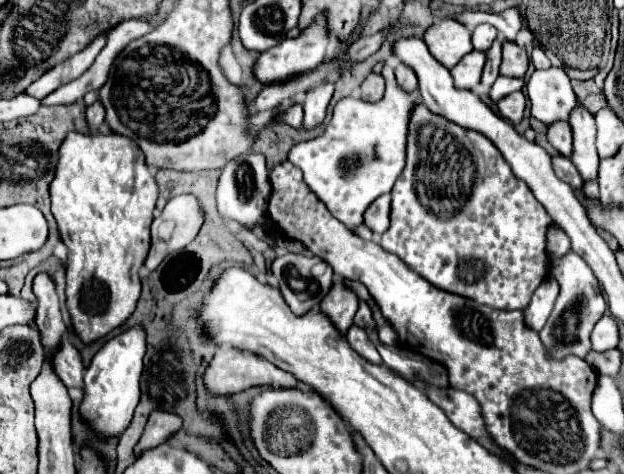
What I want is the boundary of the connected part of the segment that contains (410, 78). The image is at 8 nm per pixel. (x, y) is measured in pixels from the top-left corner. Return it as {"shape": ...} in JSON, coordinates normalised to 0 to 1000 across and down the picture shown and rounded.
{"shape":[[[638,135],[635,139],[635,173],[641,177],[641,186],[647,194],[663,194],[670,186],[670,169],[667,169],[667,156],[660,152],[660,143],[647,139],[647,135]]]}

